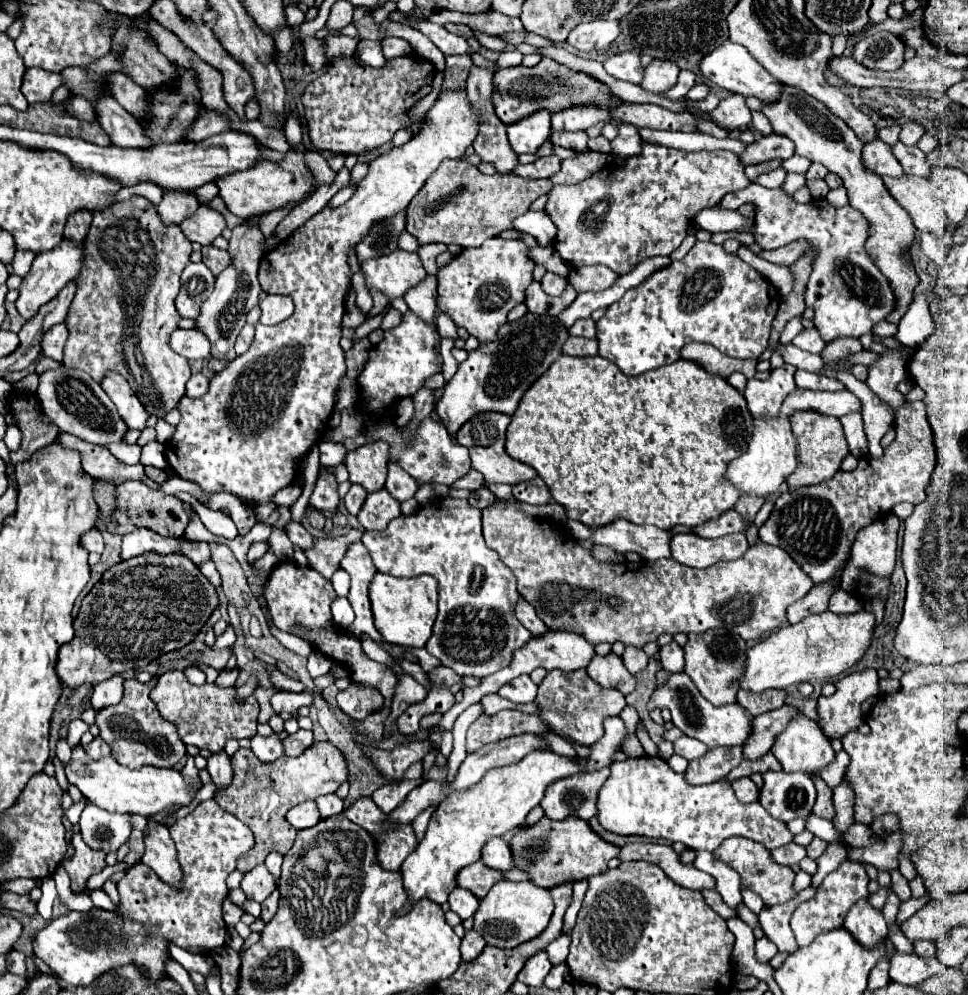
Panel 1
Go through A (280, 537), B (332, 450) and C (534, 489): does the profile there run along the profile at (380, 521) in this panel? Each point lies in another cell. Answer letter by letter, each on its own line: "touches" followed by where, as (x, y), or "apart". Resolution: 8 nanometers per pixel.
A: apart
B: apart
C: apart

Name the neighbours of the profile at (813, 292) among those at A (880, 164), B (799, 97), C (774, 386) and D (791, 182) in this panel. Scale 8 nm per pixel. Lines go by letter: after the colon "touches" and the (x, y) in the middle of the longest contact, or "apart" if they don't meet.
A: apart
B: touches (874, 260)
C: apart
D: touches (784, 193)

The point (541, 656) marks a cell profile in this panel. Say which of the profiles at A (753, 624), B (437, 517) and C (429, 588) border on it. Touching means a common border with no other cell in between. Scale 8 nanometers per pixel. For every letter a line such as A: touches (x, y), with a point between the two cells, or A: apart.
A: touches (574, 631)
B: touches (510, 662)
C: apart

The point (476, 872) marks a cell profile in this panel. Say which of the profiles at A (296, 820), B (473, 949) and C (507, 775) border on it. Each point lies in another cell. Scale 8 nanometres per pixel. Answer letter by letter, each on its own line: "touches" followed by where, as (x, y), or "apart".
A: apart
B: apart
C: touches (461, 869)

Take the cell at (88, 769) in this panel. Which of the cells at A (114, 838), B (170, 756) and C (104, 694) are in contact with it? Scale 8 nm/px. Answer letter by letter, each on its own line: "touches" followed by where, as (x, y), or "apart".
A: touches (107, 809)
B: touches (139, 767)
C: apart

